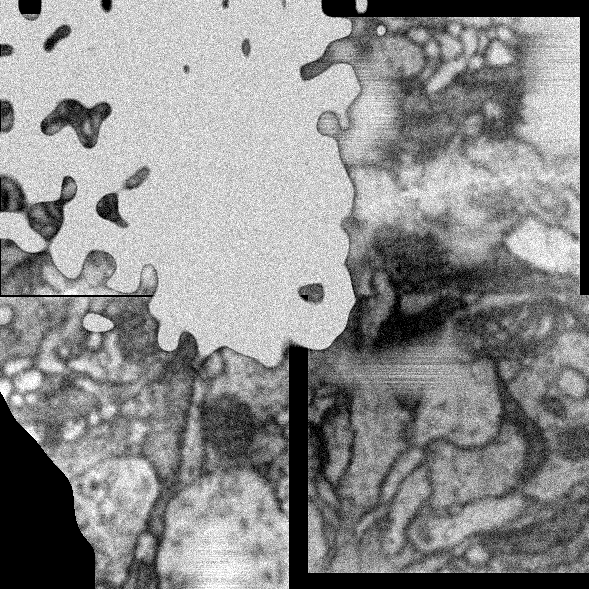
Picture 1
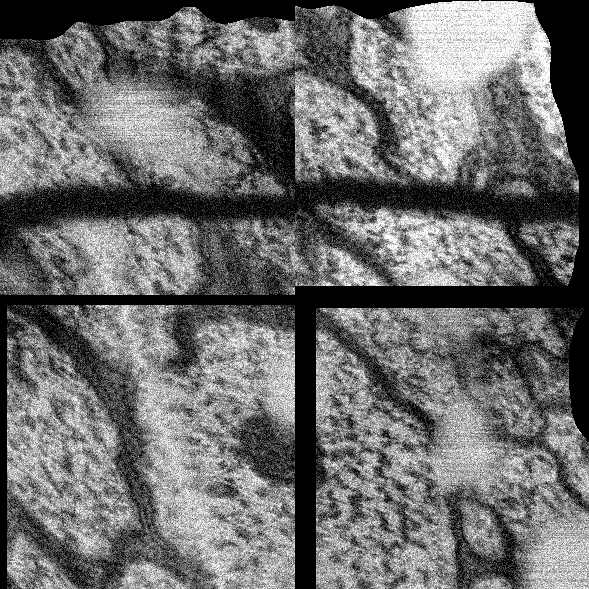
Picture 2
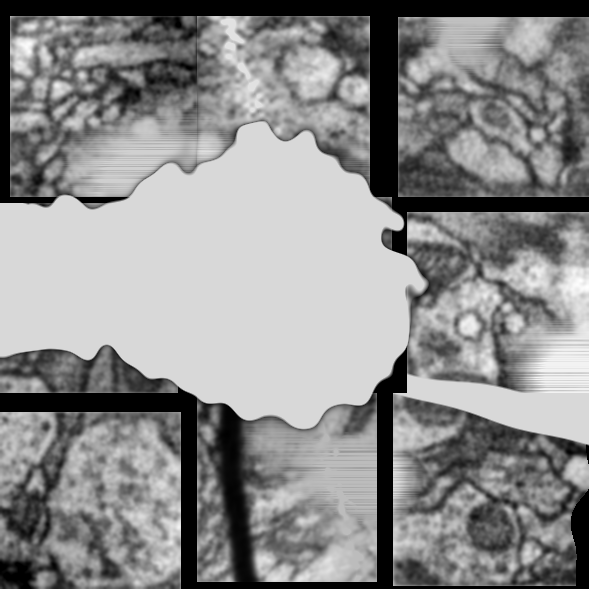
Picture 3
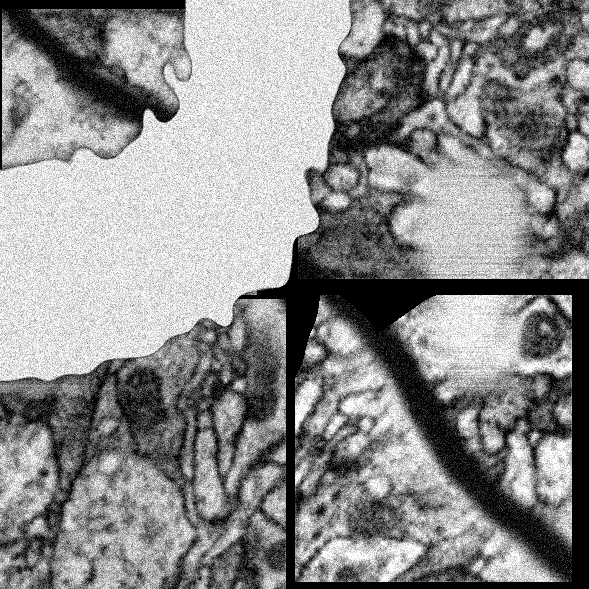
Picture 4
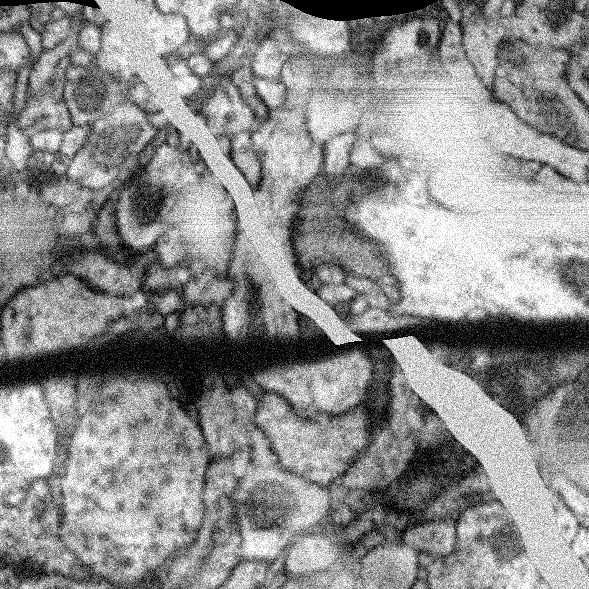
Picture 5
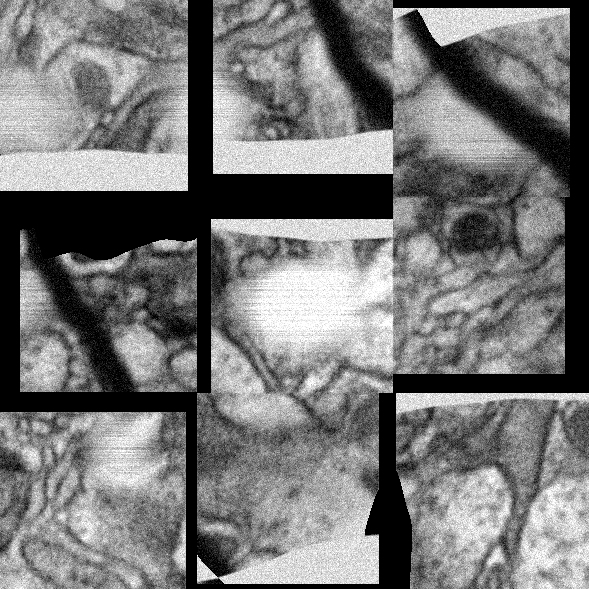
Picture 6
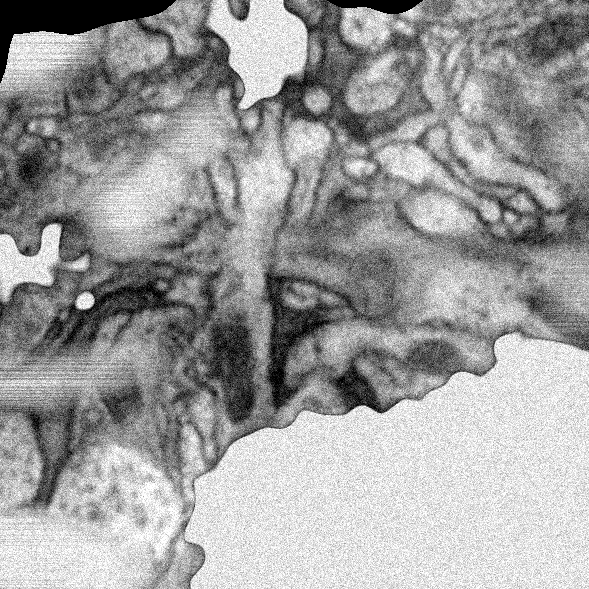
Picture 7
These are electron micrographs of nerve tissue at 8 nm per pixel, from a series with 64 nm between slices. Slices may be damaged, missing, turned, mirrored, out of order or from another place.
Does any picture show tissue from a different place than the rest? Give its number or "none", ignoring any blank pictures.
2

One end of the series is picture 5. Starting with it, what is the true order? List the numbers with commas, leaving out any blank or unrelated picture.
5, 7, 4, 6, 3, 1

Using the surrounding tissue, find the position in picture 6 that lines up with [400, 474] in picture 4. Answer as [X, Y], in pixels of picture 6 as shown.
[507, 359]

